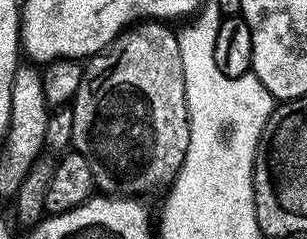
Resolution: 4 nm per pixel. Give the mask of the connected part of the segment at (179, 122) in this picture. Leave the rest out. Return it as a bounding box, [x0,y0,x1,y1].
[70,20,190,196]

